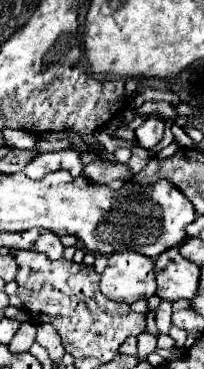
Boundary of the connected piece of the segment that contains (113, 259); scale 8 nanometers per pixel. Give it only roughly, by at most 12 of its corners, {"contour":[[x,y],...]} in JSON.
{"contour":[[112,253],[104,297],[128,305],[156,293],[154,259]]}

